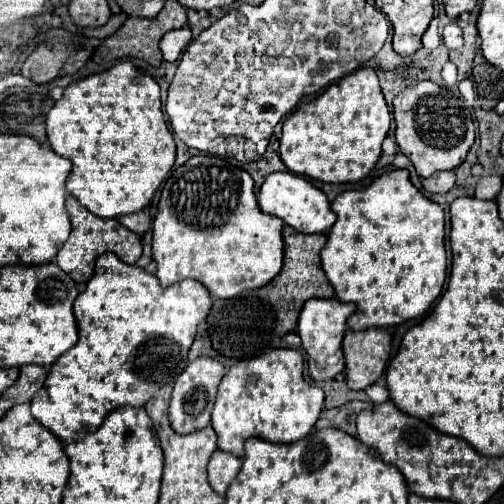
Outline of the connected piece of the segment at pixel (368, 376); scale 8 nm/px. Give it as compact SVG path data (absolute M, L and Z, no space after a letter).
M348 329L344 335L348 387L358 391L376 383L388 365L390 347L392 337L386 329L366 329L366 331Z

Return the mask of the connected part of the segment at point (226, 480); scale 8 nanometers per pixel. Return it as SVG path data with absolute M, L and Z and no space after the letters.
M216 449L208 463L208 481L218 495L226 495L226 489L242 469L242 459L232 453Z

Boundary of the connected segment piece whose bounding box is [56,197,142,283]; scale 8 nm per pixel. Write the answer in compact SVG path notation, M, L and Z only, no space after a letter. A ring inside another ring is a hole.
M68 197L66 199L66 211L70 215L72 221L72 233L68 237L68 241L62 245L62 249L56 255L56 263L62 271L66 271L76 283L86 283L92 273L94 273L94 263L96 259L106 253L112 251L116 253L124 263L136 263L142 255L142 243L140 237L136 233L132 233L130 229L126 229L124 225L120 225L116 219L102 219L92 215L88 209L84 209L84 205L78 203L78 199Z

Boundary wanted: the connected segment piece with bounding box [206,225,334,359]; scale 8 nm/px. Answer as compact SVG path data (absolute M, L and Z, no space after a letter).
M284 225L284 267L276 279L256 291L248 291L234 299L216 299L208 315L208 333L212 347L226 357L256 357L262 349L274 347L274 341L296 329L302 305L312 297L334 297L334 287L324 275L320 253L326 235L306 235Z

